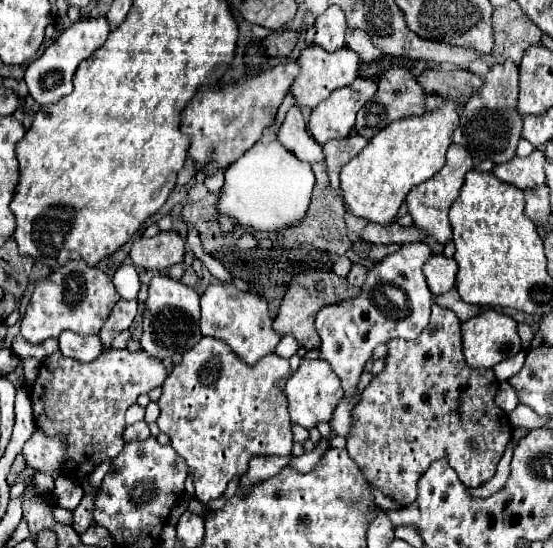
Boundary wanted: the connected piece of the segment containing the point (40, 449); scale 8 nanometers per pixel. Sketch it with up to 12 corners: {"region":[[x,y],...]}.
{"region":[[41,428],[23,446],[25,462],[65,476],[65,436]]}

